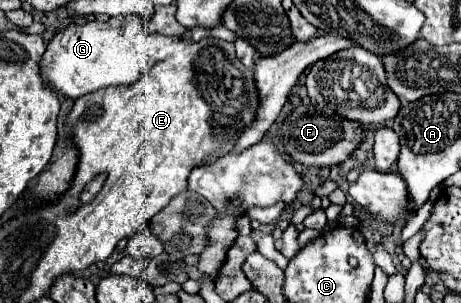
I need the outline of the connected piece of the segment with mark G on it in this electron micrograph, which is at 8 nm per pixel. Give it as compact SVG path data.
M115 16L107 22L94 20L83 26L69 24L47 44L41 60L43 80L73 100L95 92L97 88L135 82L139 78L139 66L135 60L133 40L143 28L145 22L139 16Z

